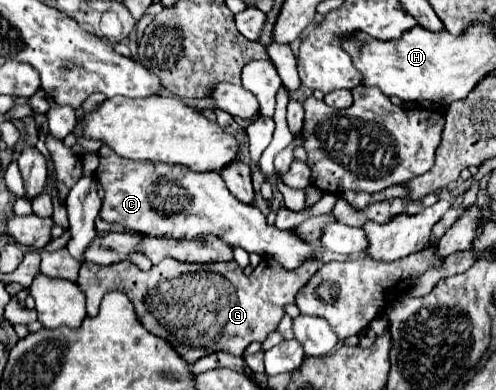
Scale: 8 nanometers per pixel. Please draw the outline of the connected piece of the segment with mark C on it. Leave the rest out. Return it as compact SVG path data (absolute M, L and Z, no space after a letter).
M109 147L99 151L97 181L105 189L101 219L109 223L127 225L149 237L193 239L201 233L219 235L231 247L243 247L247 253L275 259L281 267L293 271L309 259L317 259L319 251L311 243L301 241L295 231L281 231L269 225L257 207L239 203L227 189L221 175L199 175L187 167L167 167L155 163L139 163L121 159Z

